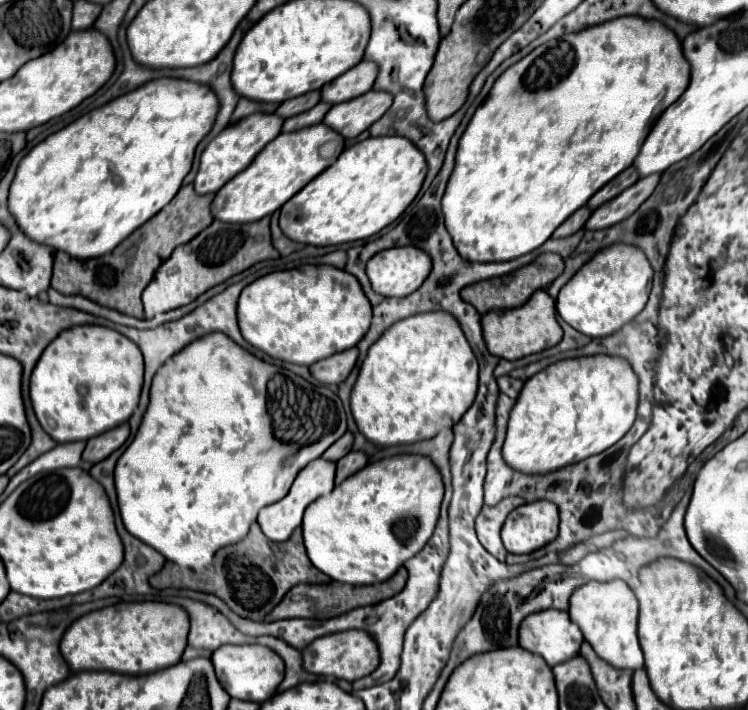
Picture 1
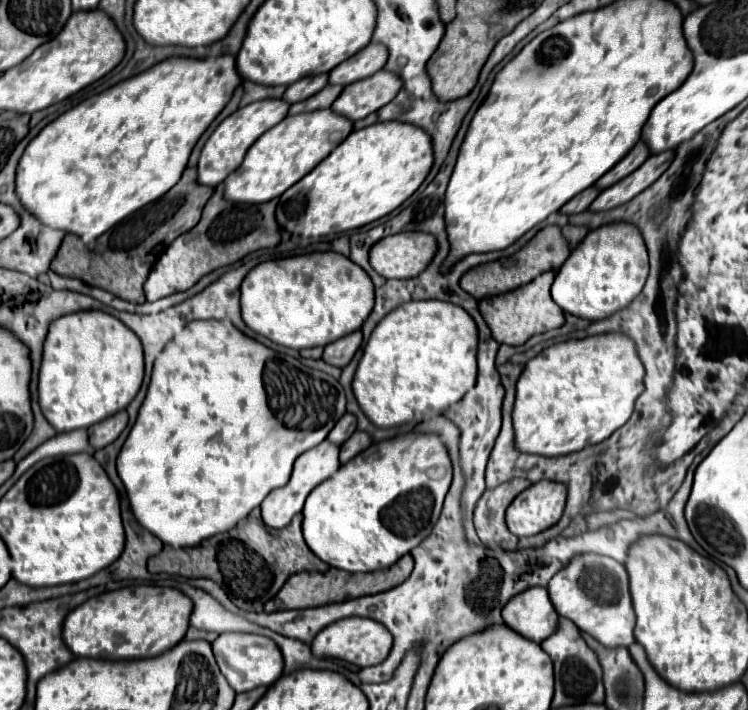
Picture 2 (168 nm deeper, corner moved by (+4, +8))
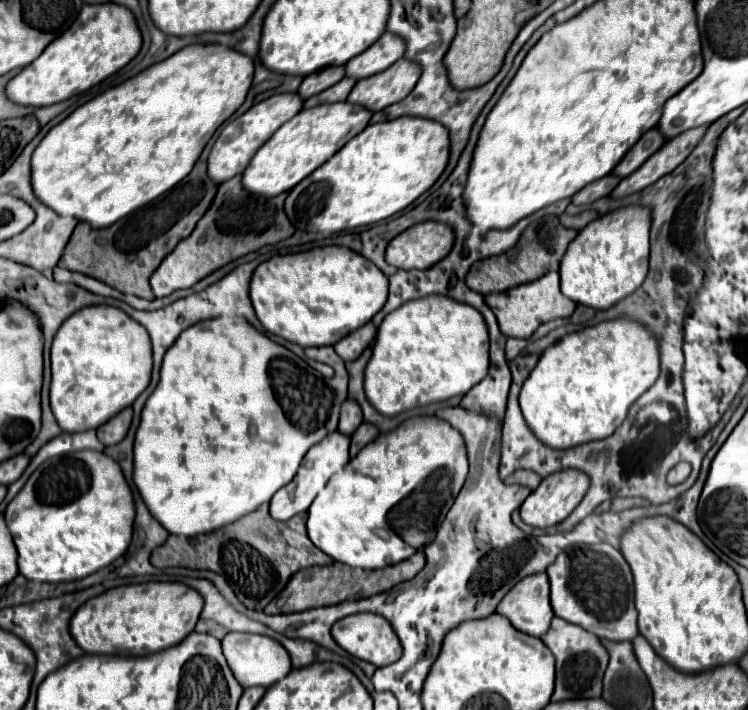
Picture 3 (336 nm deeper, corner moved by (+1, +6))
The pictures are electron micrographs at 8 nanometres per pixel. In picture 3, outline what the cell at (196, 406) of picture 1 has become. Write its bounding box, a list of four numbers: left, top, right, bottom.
[133,316,347,538]

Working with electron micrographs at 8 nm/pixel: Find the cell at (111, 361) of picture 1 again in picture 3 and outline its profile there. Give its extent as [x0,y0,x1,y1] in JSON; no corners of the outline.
[49,306,151,432]

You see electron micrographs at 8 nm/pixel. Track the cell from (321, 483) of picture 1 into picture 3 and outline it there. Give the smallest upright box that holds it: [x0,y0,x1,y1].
[271,432,349,522]

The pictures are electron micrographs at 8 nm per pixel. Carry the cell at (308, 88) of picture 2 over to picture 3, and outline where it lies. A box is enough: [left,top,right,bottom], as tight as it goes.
[299,68,345,100]

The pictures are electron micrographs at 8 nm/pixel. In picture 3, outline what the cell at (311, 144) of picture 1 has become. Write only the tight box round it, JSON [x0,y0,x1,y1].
[243,102,371,196]

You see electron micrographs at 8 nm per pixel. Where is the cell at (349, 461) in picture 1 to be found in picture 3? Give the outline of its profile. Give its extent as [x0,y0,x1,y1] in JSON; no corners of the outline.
[349,424,379,458]

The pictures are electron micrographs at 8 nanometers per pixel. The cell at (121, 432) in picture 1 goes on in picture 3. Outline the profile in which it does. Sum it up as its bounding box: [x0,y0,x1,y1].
[97,408,133,446]

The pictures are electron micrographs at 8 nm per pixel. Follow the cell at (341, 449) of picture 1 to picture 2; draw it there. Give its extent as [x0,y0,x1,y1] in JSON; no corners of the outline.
[328,412,356,444]

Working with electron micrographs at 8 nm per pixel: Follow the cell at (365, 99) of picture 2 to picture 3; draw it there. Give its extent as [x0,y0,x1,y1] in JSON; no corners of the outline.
[347,58,421,112]

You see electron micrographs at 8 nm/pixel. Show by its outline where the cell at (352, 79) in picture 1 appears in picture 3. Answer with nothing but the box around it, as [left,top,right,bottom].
[345,32,405,78]

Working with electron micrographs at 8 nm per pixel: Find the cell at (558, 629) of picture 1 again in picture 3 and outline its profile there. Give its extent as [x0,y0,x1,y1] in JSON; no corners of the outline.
[497,574,553,638]

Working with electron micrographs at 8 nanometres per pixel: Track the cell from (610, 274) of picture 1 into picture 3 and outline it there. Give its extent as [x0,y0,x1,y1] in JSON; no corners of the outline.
[561,206,651,310]

